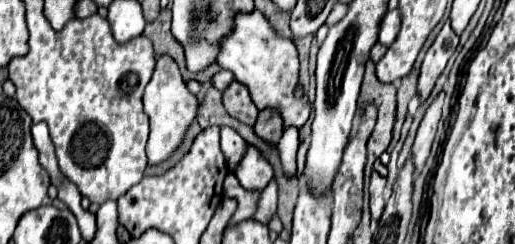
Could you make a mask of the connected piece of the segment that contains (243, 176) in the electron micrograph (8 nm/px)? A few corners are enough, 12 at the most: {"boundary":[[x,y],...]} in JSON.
{"boundary":[[257,146],[235,168],[243,188],[263,190],[273,166]]}

